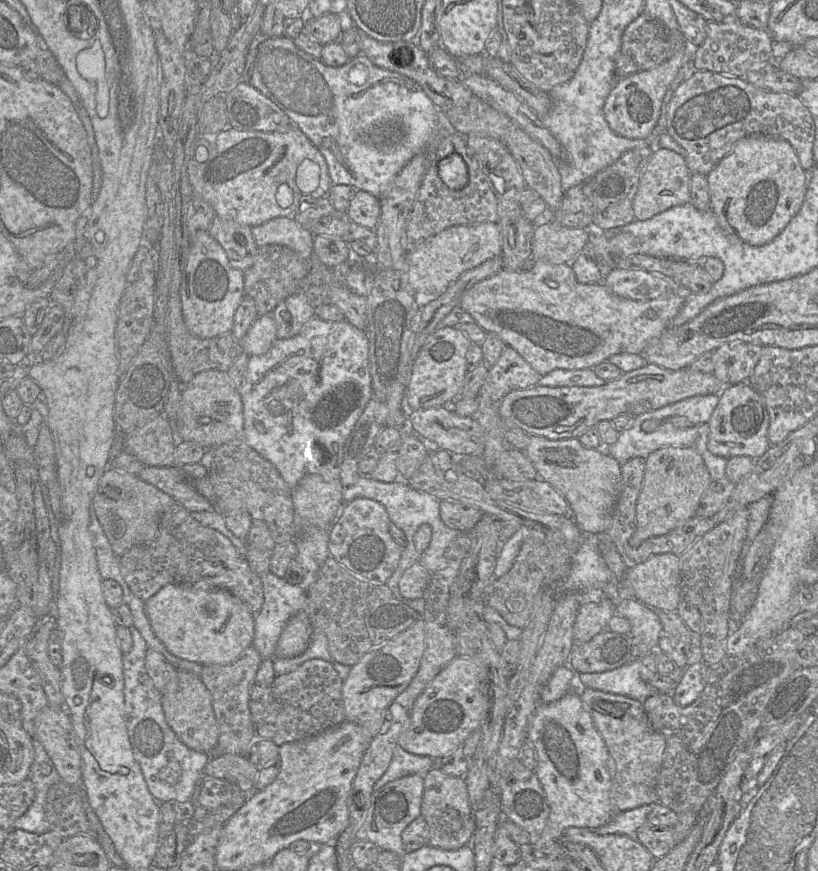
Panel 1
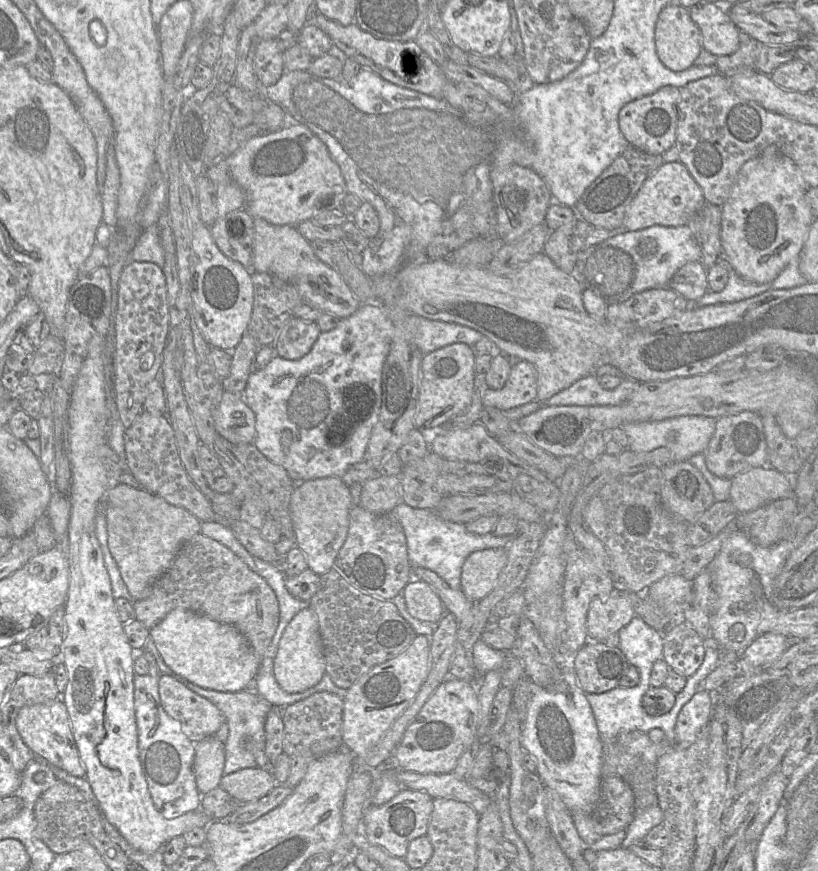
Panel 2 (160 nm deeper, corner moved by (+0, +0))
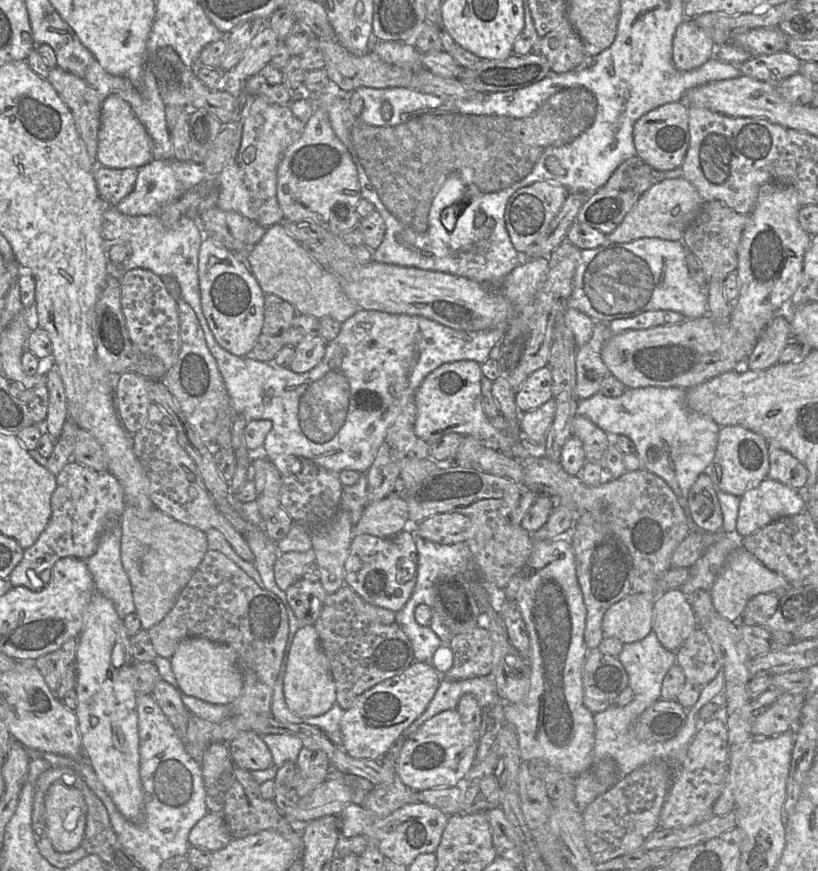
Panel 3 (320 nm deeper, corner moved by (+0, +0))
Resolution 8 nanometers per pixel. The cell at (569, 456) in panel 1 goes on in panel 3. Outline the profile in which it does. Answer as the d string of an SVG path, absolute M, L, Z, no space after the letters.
M471 360L444 363L431 371L421 382L415 393L415 435L429 445L446 434L458 433L474 437L520 462L526 461L537 449L522 438L515 440L511 435L496 429L485 415L481 393L481 365Z

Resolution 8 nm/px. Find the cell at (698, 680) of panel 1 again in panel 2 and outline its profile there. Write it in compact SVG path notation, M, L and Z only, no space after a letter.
M699 689L681 708L675 725L676 743L688 747L711 720L713 703L710 692Z

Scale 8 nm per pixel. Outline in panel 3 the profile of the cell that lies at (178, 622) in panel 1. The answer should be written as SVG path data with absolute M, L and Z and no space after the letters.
M188 638L181 641L170 658L172 671L179 687L189 696L213 703L228 705L242 692L243 673L235 651L206 638Z

